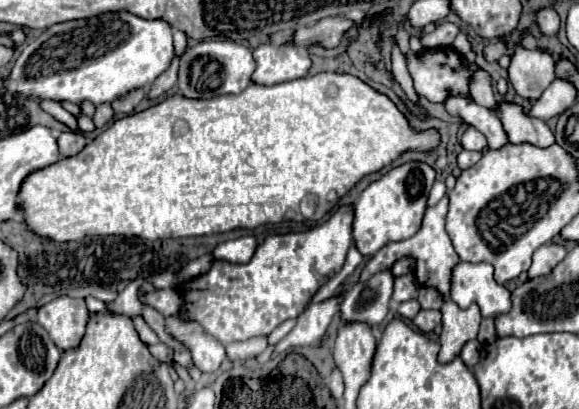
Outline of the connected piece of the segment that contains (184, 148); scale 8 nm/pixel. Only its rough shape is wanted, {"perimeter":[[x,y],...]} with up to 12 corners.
{"perimeter":[[349,73],[169,97],[19,191],[33,233],[315,219],[433,151]]}

